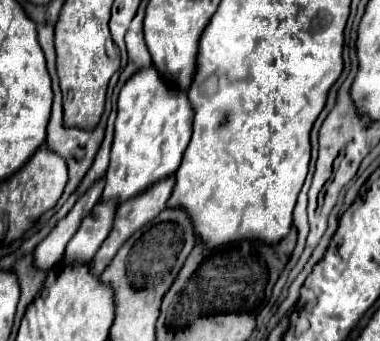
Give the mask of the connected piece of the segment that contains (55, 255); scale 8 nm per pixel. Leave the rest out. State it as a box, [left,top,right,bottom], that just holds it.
[34,179,104,273]

